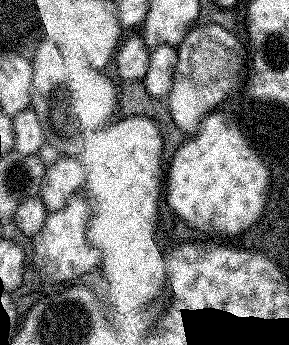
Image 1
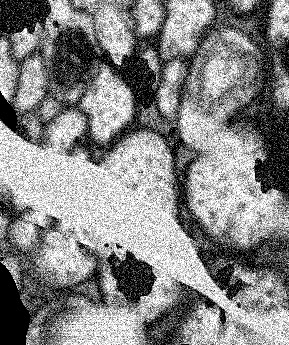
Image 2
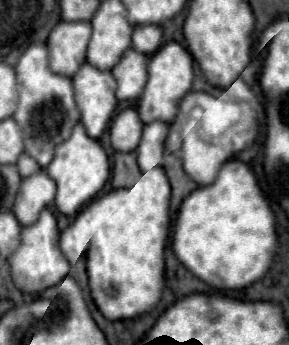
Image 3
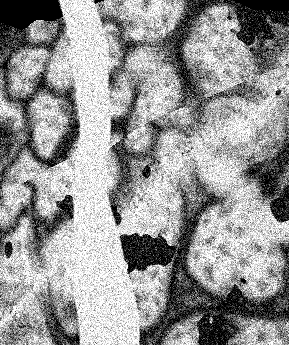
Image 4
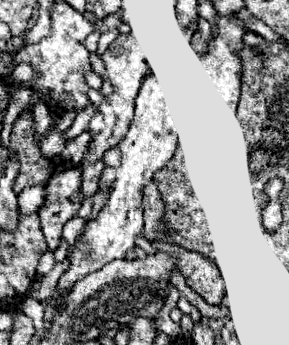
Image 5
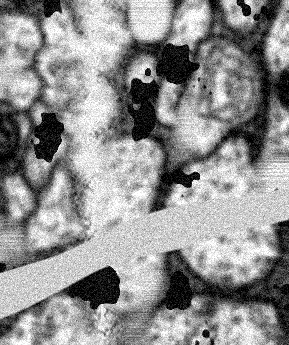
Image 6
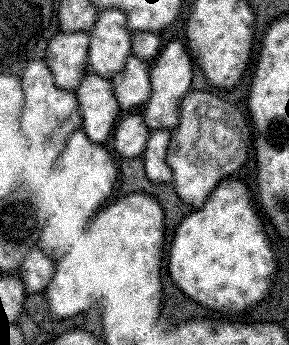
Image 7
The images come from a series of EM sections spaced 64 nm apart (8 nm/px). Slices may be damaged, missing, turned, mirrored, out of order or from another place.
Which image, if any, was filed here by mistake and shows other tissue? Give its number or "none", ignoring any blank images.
5

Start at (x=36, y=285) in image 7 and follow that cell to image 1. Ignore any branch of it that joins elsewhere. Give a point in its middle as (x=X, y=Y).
(x=30, y=217)

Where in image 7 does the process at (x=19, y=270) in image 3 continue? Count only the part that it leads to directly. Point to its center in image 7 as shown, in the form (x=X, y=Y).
(x=77, y=287)

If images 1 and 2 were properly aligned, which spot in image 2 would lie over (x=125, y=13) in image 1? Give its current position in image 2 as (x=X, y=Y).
(x=140, y=23)

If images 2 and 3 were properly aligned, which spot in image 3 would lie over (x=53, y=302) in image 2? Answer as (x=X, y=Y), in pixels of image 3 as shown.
(x=20, y=305)

